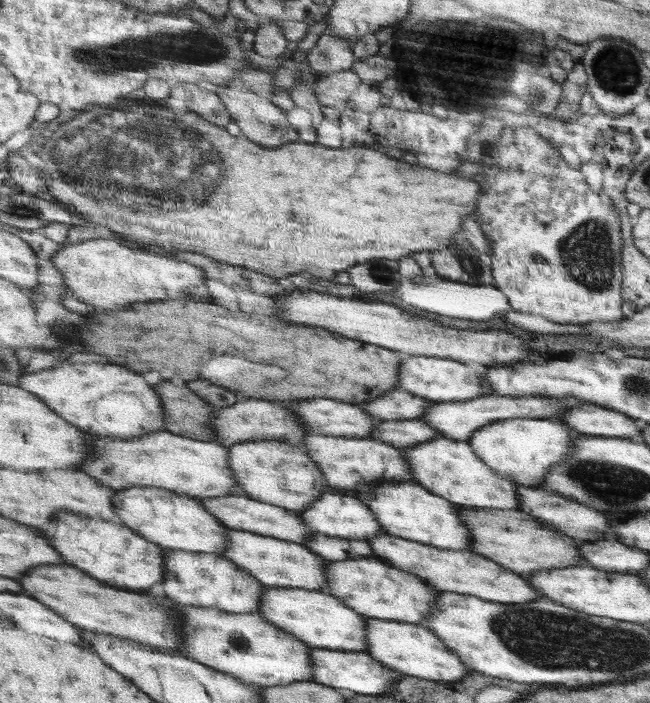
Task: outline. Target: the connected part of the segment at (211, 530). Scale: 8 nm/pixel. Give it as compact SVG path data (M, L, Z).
M133 487L120 491L115 498L116 509L123 523L137 534L169 549L218 553L228 550L233 529L214 515L200 498L180 494L166 488Z

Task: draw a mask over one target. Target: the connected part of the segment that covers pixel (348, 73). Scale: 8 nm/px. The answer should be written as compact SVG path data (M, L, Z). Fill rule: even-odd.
M351 69L318 77L313 92L320 106L341 107L356 91L361 79Z

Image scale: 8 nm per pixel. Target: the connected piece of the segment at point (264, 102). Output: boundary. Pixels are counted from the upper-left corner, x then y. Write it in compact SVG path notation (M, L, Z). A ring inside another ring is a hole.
M222 84L213 87L220 95L221 102L224 102L226 108L236 120L241 129L242 135L256 144L263 145L266 148L280 148L288 143L294 143L298 140L298 130L292 127L287 120L287 114L278 106L274 105L269 99L258 96L254 92L243 92L232 88L230 84Z

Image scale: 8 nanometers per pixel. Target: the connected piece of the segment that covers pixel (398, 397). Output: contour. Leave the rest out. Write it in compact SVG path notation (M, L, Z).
M396 390L392 396L384 396L384 400L372 400L366 404L364 411L382 421L412 420L422 416L434 401L422 396L414 396L406 390Z

